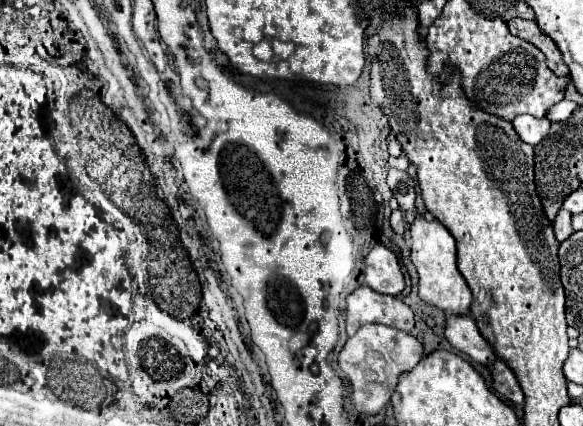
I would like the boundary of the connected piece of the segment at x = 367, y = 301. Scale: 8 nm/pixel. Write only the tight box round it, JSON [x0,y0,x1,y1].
[346,285,414,337]

